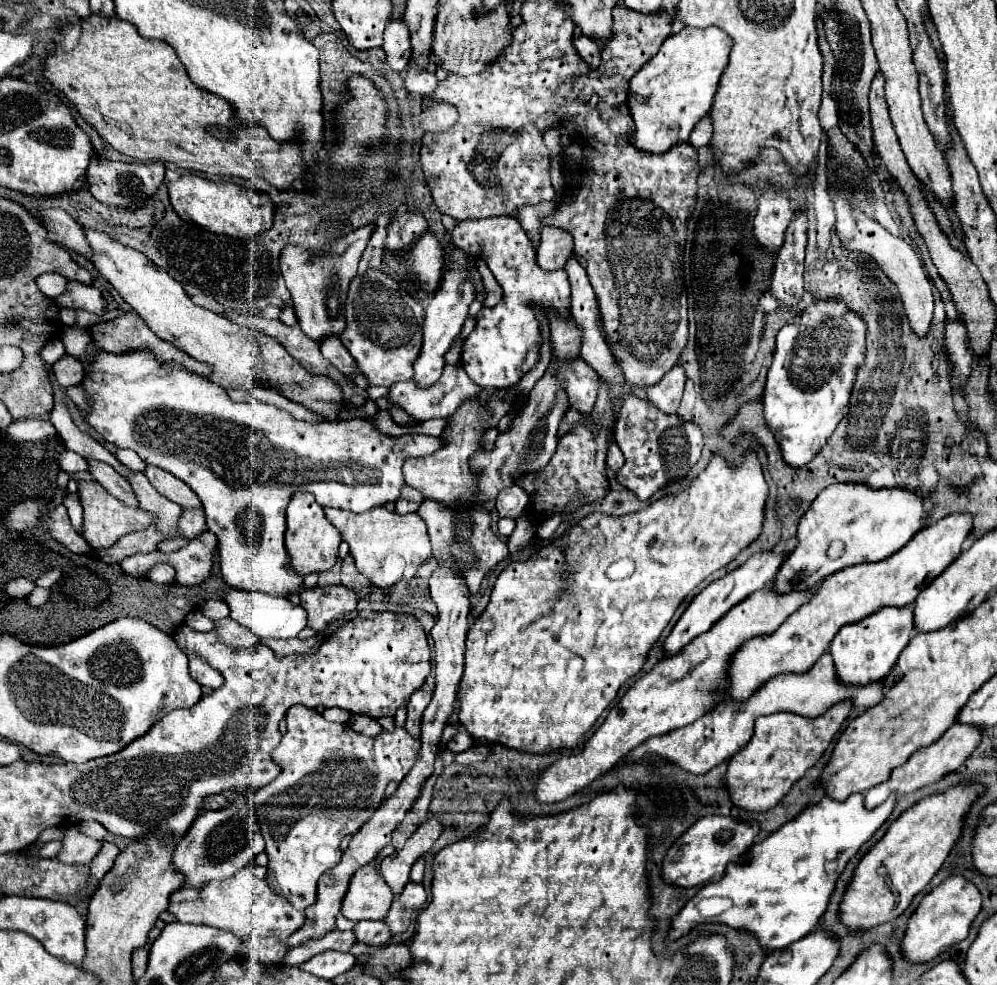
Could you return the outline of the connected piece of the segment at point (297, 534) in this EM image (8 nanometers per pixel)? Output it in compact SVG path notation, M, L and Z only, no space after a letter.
M297 491L287 507L287 535L285 535L287 553L291 557L291 565L295 567L295 571L299 575L329 571L337 561L339 543L341 543L341 533L337 531L335 525L329 523L323 507L315 501L315 497L311 493Z

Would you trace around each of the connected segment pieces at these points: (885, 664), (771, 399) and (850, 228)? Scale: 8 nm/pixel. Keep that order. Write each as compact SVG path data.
M885 607L859 623L841 627L831 643L831 657L835 663L835 673L839 683L847 687L863 687L881 681L889 675L897 663L899 653L905 649L913 635L913 611L909 607Z
M815 301L799 315L797 323L785 325L777 333L773 365L767 371L763 407L765 423L789 467L807 465L849 411L855 371L865 363L865 331L865 321L849 313L841 301Z
M837 197L833 203L835 203L835 215L837 215L835 231L837 231L837 237L841 239L841 247L867 255L897 285L897 293L903 301L903 311L905 311L905 317L909 319L911 331L917 337L927 337L931 319L933 319L933 293L917 251L905 239L893 237L885 227L881 227L871 217L867 217L859 207L849 205L845 197Z

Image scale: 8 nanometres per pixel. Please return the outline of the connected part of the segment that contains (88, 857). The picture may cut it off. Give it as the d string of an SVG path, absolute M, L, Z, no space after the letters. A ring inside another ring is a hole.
M75 827L65 831L61 853L57 853L57 859L67 865L91 865L93 857L99 853L101 841L91 839L77 831Z

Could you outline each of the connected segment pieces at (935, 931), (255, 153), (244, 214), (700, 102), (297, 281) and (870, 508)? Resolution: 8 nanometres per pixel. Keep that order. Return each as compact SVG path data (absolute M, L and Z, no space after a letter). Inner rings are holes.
M953 875L927 893L915 913L909 917L905 935L901 939L901 955L909 963L929 963L949 947L963 941L977 913L981 911L981 895L973 883L961 875Z
M91 13L87 19L79 19L75 23L69 23L69 25L63 25L59 27L59 33L61 33L61 41L55 43L55 51L45 59L43 63L43 77L53 85L57 87L79 111L79 115L113 147L117 149L119 153L131 157L131 159L137 159L137 161L169 161L169 163L175 163L183 169L193 169L193 171L201 171L201 173L207 173L207 175L227 175L227 177L243 177L243 179L253 179L253 177L263 177L267 183L271 183L273 187L277 189L287 189L291 187L295 181L299 181L303 177L303 159L301 159L301 151L299 151L299 145L297 143L277 143L269 137L267 129L263 129L261 125L245 125L239 117L235 117L235 113L231 111L231 105L217 97L217 95L211 95L199 87L195 87L183 67L183 63L179 61L177 53L173 47L169 47L165 41L155 41L155 39L145 39L137 33L135 25L131 25L129 21L123 21L119 17L107 17L107 15L101 15L101 13Z
M183 175L177 181L167 183L171 205L179 217L185 221L193 221L217 235L229 235L235 239L255 237L265 233L273 225L275 205L265 193L257 193L253 189L243 189L235 183L215 183L203 179L199 175Z
M685 27L681 33L667 37L659 53L651 61L647 61L643 69L631 79L629 107L631 107L631 117L635 121L635 131L629 133L629 143L647 153L667 153L673 145L687 141L697 121L705 117L711 109L721 73L729 63L729 49L731 49L729 35L717 27L709 27L709 29Z
M375 225L359 227L349 235L337 239L325 253L305 253L303 249L285 247L281 253L281 273L293 299L293 309L299 327L315 341L339 335L345 329L345 299L351 279L357 275L357 263L369 243Z
M861 483L829 485L827 489L823 489L817 495L817 499L811 503L807 513L801 517L799 527L797 527L797 545L787 555L787 559L783 561L783 565L775 577L775 583L773 583L773 591L791 593L793 587L795 589L811 589L819 581L827 579L831 573L835 573L839 569L859 565L859 563L871 563L871 561L887 559L891 553L897 553L919 529L923 529L923 515L925 515L923 499L917 497L915 493L899 489L899 487L871 489L871 487L861 485ZM833 541L843 543L843 553L837 559L829 559L829 555L827 555L827 549Z

